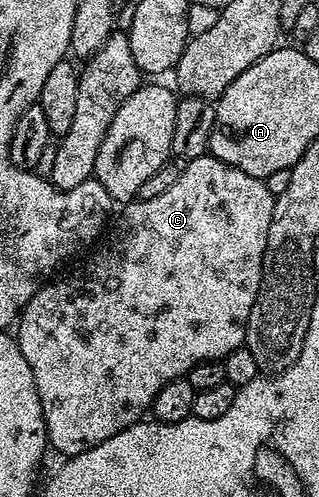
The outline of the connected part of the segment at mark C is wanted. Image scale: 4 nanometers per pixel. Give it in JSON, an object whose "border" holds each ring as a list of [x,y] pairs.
{"border":[[[208,154],[196,160],[186,161],[181,178],[177,178],[175,185],[165,190],[165,194],[148,200],[136,198],[122,205],[123,213],[114,217],[116,220],[115,225],[114,220],[110,225],[111,233],[109,228],[106,235],[98,241],[99,249],[84,262],[83,268],[61,277],[60,280],[52,279],[44,283],[43,287],[33,294],[33,298],[29,298],[29,302],[17,317],[17,339],[21,354],[25,354],[25,362],[29,362],[29,370],[33,370],[33,382],[37,386],[37,398],[41,402],[47,427],[48,445],[52,449],[56,448],[61,454],[60,457],[82,456],[85,450],[102,444],[107,438],[113,438],[113,434],[121,434],[121,430],[140,423],[163,384],[186,377],[188,372],[199,364],[222,361],[223,357],[233,350],[244,347],[244,341],[235,340],[235,320],[249,322],[249,314],[253,310],[253,302],[261,286],[263,256],[267,252],[267,235],[269,222],[273,218],[275,198],[266,188],[264,181],[245,174],[245,170],[237,170],[221,162],[215,156]]]}

